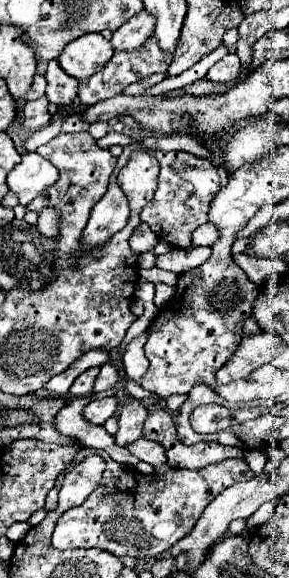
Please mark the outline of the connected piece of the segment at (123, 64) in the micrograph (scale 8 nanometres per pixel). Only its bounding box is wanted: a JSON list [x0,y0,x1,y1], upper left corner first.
[77,36,171,106]

